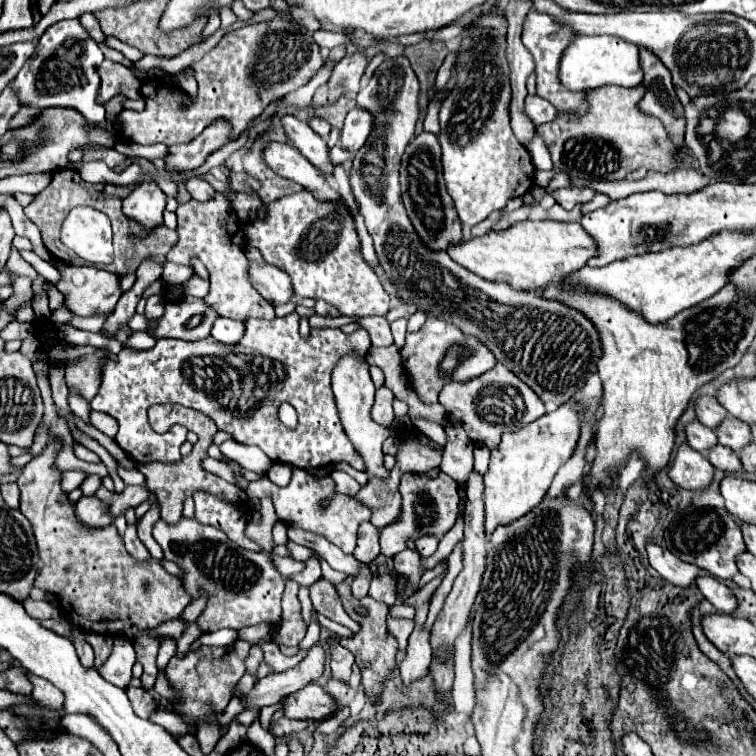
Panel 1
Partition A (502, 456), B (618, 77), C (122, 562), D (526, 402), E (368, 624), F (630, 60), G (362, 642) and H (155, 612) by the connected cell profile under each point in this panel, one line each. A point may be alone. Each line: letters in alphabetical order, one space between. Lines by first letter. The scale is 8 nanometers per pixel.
A
B F
C H
D
E G

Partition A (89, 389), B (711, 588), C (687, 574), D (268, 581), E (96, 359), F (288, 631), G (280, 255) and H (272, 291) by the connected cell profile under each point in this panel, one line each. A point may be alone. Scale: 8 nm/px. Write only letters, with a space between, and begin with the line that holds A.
A E
B
C
D
F
G
H

